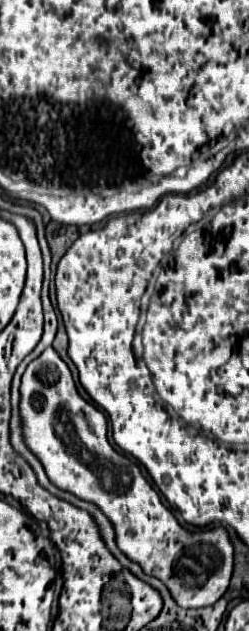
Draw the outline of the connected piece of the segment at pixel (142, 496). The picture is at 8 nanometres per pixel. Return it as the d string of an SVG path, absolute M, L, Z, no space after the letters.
M47 348L39 358L35 358L21 380L21 400L19 400L19 416L23 428L25 446L39 458L43 464L47 478L65 492L75 494L79 500L95 504L113 524L115 542L119 550L133 562L137 562L145 574L159 578L171 592L171 598L181 608L205 608L213 606L227 590L231 572L233 572L233 544L229 540L229 532L223 526L205 528L205 530L185 530L169 508L161 504L159 494L143 476L141 468L131 462L127 456L119 454L107 440L107 420L105 416L85 402L73 382L71 370L59 358L53 348Z

